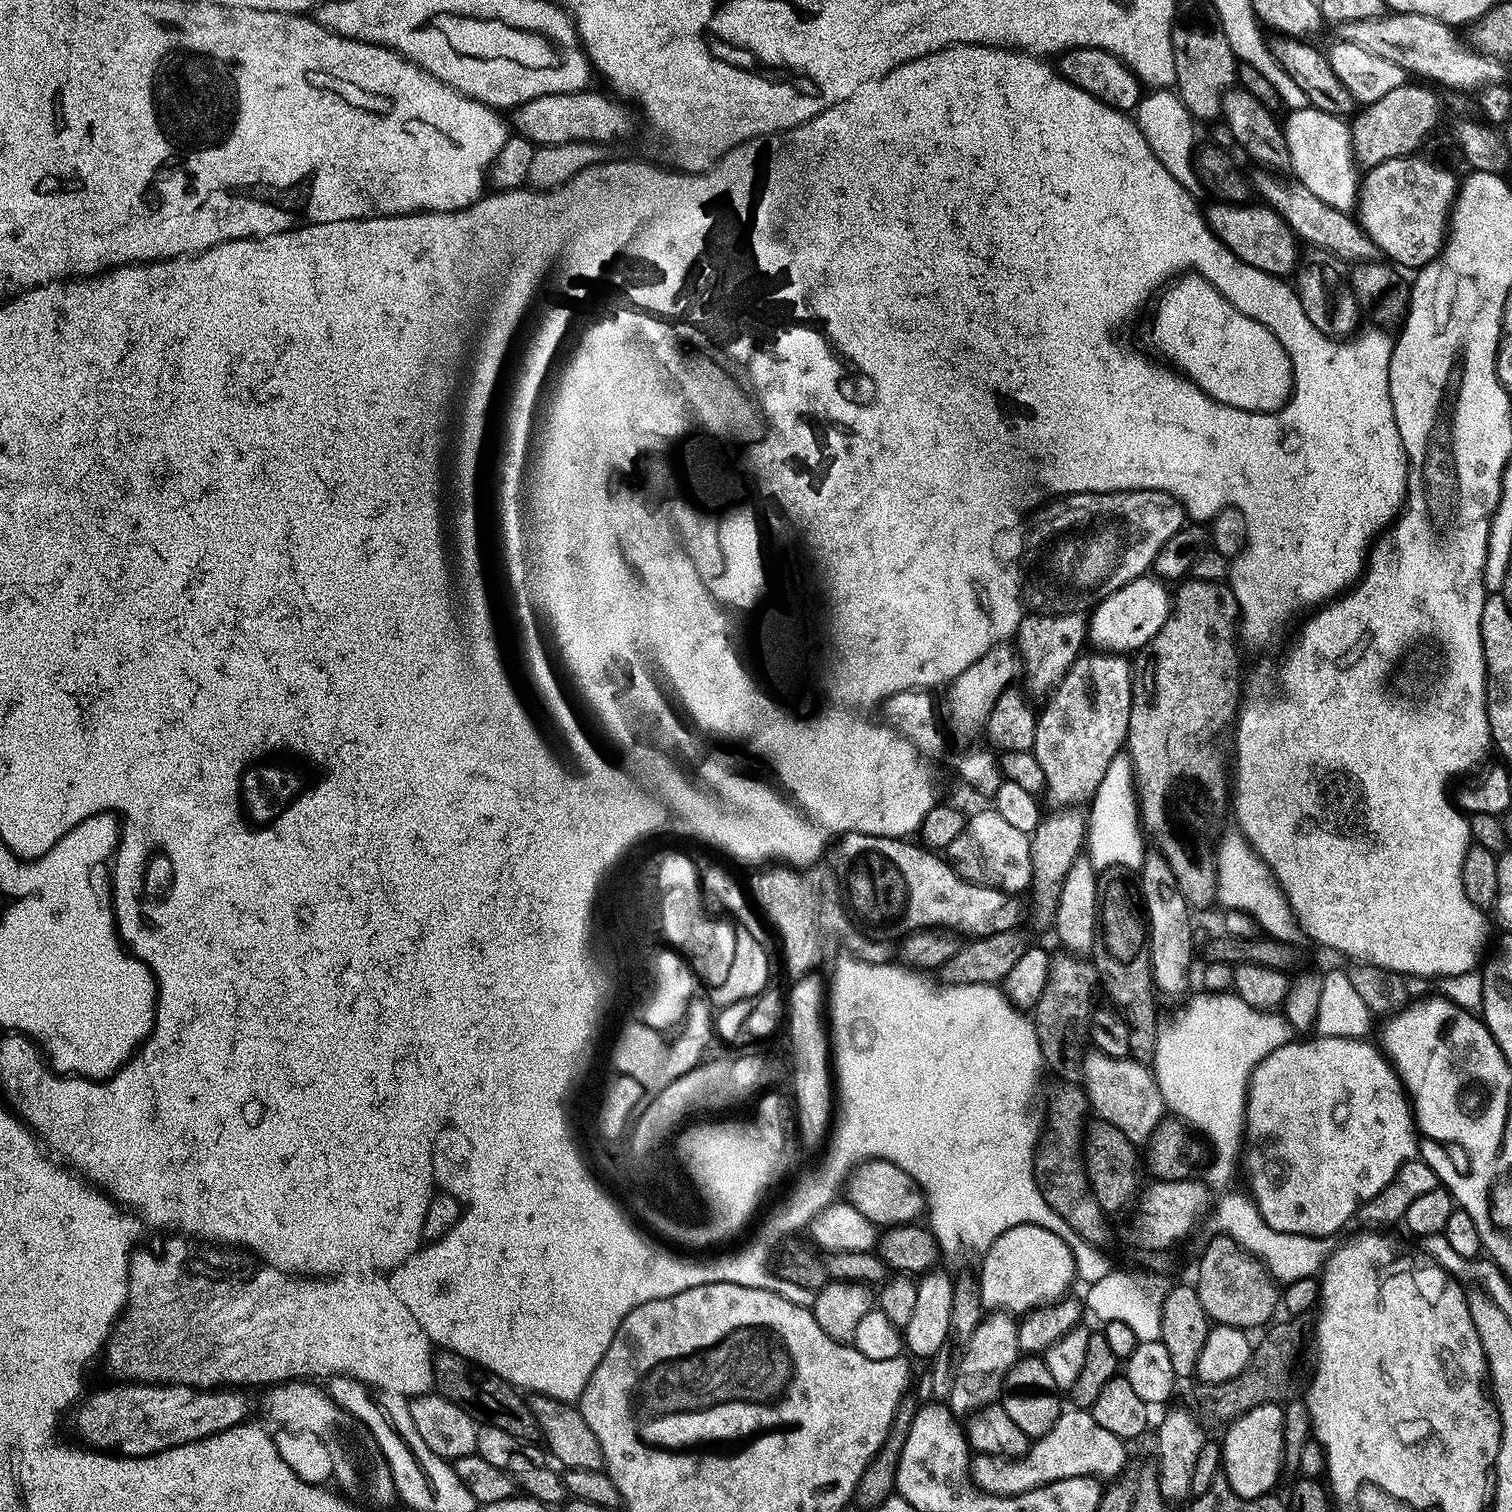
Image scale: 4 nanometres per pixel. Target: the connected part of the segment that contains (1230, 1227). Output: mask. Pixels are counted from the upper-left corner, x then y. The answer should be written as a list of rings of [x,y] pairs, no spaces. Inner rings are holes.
[[[1244,1194],[1241,1200],[1236,1200],[1227,1208],[1218,1203],[1215,1205],[1217,1233],[1229,1236],[1241,1244],[1245,1252],[1256,1257],[1273,1280],[1287,1286],[1298,1282],[1298,1278],[1313,1278],[1323,1269],[1324,1261],[1328,1259],[1330,1244],[1327,1239],[1318,1236],[1303,1236],[1302,1234],[1286,1234],[1274,1230],[1261,1216],[1252,1201],[1251,1195]]]

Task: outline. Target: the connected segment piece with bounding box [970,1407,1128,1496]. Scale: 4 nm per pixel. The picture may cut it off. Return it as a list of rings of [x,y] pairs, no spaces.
[[[1069,1407],[1061,1411],[1048,1433],[1031,1441],[1026,1455],[1019,1458],[973,1455],[970,1460],[970,1479],[980,1491],[995,1496],[1017,1496],[1050,1482],[1075,1476],[1112,1482],[1119,1477],[1116,1475],[1123,1470],[1124,1463],[1128,1460],[1124,1446],[1125,1441],[1109,1430],[1104,1430],[1092,1417],[1091,1411]]]

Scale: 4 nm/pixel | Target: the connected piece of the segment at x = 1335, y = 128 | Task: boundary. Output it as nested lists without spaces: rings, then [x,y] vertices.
[[[1311,106],[1296,108],[1283,121],[1286,146],[1290,154],[1290,172],[1295,179],[1330,206],[1351,213],[1358,204],[1358,165],[1352,152],[1349,125],[1341,117],[1331,116]]]

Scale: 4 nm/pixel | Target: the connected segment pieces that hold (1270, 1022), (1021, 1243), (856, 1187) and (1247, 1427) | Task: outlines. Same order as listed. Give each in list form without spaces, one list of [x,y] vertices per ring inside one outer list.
[[[1202,992],[1194,997],[1168,1024],[1156,1048],[1154,1075],[1162,1090],[1164,1107],[1173,1117],[1200,1130],[1211,1142],[1214,1156],[1204,1176],[1213,1193],[1224,1192],[1242,1158],[1244,1110],[1248,1080],[1258,1062],[1268,1057],[1278,1046],[1287,1043],[1290,1028],[1283,1015],[1262,1012],[1243,1002],[1232,992]]]
[[[1023,1224],[1004,1231],[983,1253],[981,1260],[978,1291],[983,1309],[990,1312],[1004,1311],[1009,1314],[1025,1314],[1033,1308],[1059,1301],[1068,1292],[1066,1290],[1072,1280],[1075,1281],[1077,1277],[1070,1248],[1053,1231],[1046,1230],[1045,1227],[1037,1224]]]
[[[866,1160],[854,1169],[846,1185],[846,1202],[881,1229],[911,1225],[925,1215],[924,1191],[906,1170],[885,1160]]]
[[[1263,1404],[1254,1406],[1254,1410],[1237,1416],[1227,1425],[1228,1433],[1222,1439],[1222,1476],[1234,1490],[1234,1494],[1253,1500],[1267,1496],[1275,1489],[1272,1487],[1282,1473],[1284,1462],[1283,1417],[1281,1405]]]

